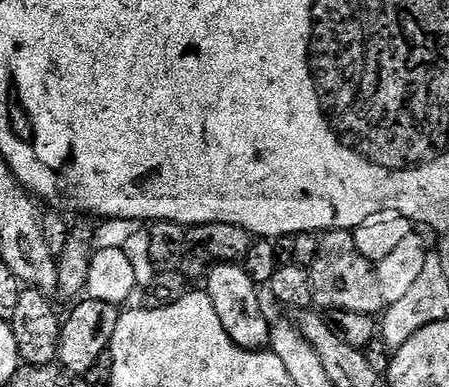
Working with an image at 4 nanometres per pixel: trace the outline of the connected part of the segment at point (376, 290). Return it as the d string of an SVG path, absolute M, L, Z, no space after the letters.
M333 230L331 232L325 232L320 236L320 253L316 261L311 264L310 271L312 273L312 285L316 293L314 294L314 305L317 309L327 310L333 312L334 310L350 310L354 314L366 314L367 316L376 316L377 314L383 313L386 305L382 298L382 286L378 282L378 274L376 273L376 265L372 264L366 258L362 258L362 254L358 254L358 246L354 246L354 238L352 232L348 230Z

